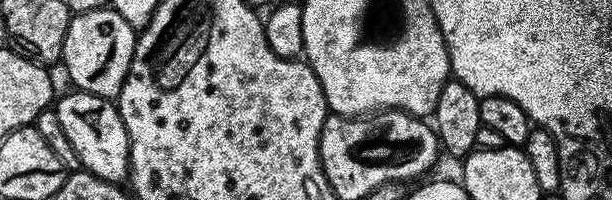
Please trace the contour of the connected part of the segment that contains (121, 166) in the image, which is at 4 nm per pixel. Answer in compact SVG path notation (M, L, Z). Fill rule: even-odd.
M86 91L70 92L56 100L55 110L63 133L67 133L67 141L71 141L71 149L75 149L78 164L95 173L95 177L103 177L103 181L124 184L129 178L129 134L116 102Z

